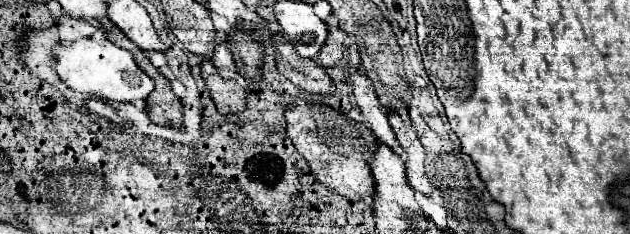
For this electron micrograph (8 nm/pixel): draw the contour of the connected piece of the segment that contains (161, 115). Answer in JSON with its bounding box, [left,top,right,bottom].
[107,29,183,127]

